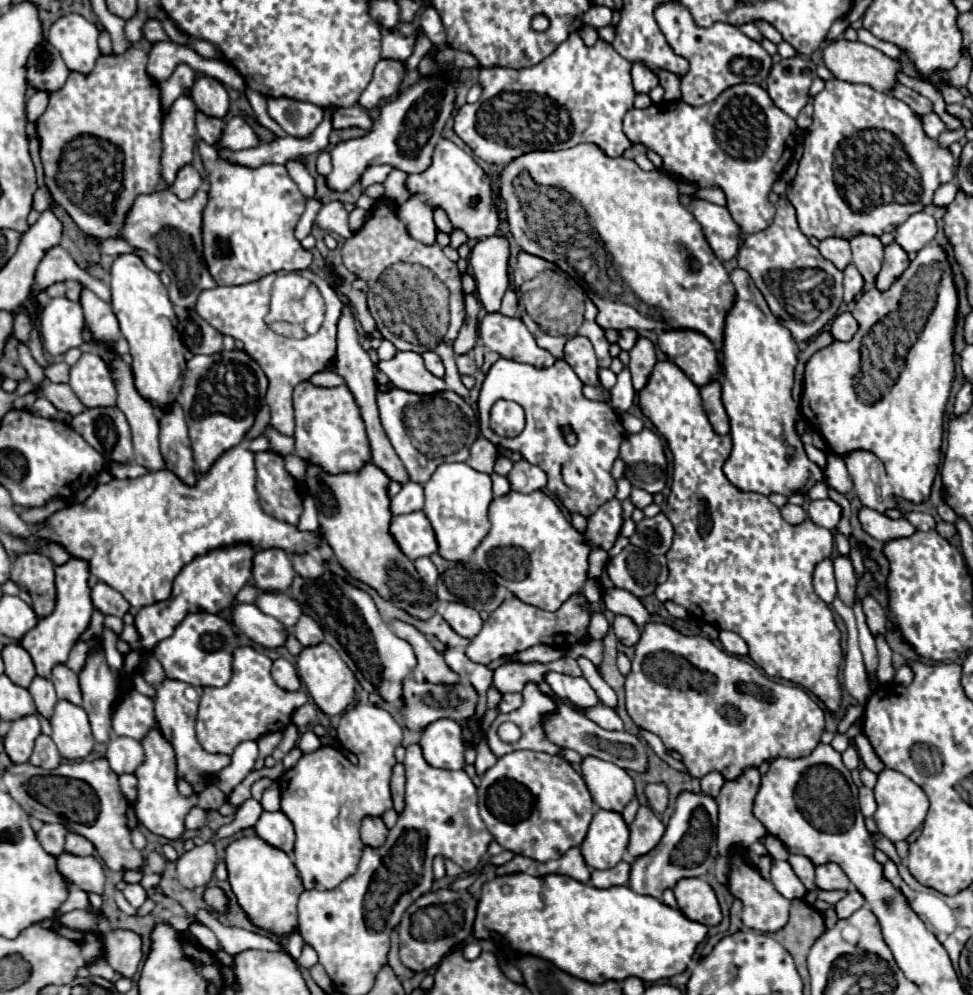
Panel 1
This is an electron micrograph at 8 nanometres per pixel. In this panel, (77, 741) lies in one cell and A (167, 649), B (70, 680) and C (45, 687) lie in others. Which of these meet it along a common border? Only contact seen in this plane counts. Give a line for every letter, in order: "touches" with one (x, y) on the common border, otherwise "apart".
A: apart
B: touches (70, 701)
C: touches (53, 709)

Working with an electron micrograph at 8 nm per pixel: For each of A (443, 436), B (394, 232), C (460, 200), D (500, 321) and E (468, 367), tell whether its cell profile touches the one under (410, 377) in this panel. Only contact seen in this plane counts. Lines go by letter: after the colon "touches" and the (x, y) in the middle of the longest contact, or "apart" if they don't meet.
A: touches (417, 392)
B: touches (445, 383)
C: apart
D: apart
E: apart

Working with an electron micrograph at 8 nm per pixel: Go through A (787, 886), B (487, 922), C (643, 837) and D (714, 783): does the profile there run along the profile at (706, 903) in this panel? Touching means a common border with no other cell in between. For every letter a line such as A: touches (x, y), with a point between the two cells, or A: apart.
A: apart
B: touches (691, 918)
C: apart
D: apart

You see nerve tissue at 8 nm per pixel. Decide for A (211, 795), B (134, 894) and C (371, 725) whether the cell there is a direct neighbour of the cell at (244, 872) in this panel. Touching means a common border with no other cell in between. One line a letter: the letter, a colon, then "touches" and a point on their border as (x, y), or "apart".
A: apart
B: apart
C: touches (298, 871)

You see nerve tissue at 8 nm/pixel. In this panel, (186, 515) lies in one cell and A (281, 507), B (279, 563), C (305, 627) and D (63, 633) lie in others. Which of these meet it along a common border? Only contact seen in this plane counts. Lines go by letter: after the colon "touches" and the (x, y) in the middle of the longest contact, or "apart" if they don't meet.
A: touches (260, 503)
B: touches (275, 547)
C: apart
D: touches (84, 560)

